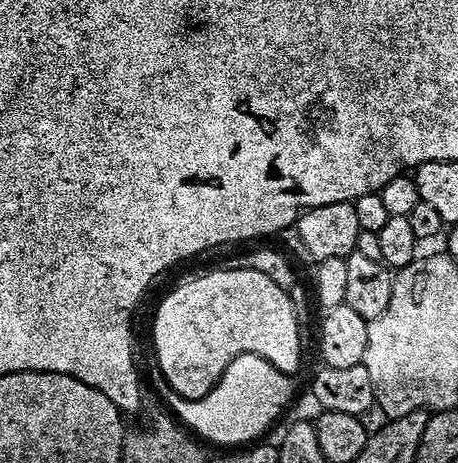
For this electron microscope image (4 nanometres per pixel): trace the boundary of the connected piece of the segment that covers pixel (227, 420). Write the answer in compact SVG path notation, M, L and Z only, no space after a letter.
M244 353L230 362L228 368L222 374L217 385L200 399L182 398L176 393L162 377L161 371L153 371L154 386L159 396L168 404L174 415L187 429L198 435L205 441L212 441L218 444L228 444L227 446L242 446L258 437L281 413L291 405L298 387L291 375L284 374L276 369L271 362L254 353Z

